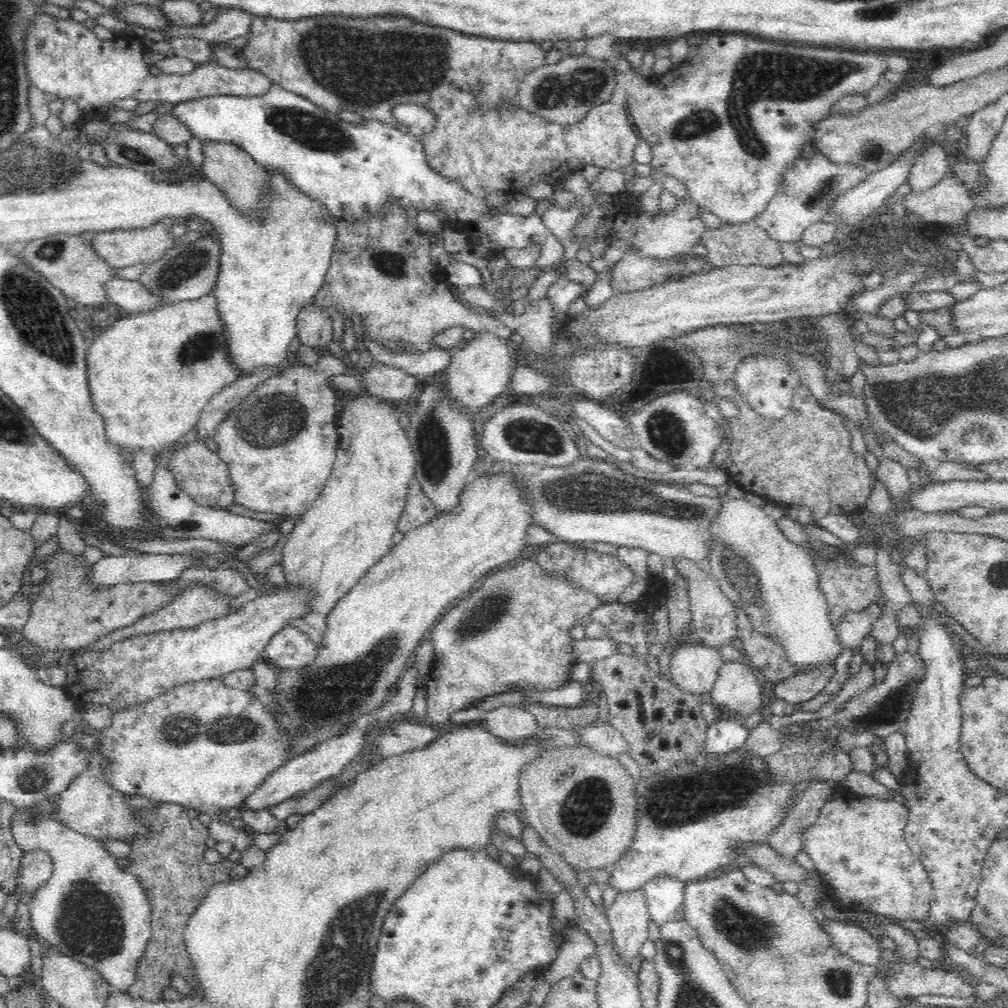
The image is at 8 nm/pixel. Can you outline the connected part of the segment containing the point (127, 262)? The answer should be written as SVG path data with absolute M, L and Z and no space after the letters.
M160 221L146 228L116 229L97 233L92 239L92 248L111 267L126 268L126 266L136 266L136 264L146 266L152 262L158 262L166 254L166 250L174 247L175 236L168 228L169 223Z

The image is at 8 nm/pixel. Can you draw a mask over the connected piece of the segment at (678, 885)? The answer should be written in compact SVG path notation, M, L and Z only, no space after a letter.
M658 876L643 886L647 909L656 924L677 918L685 899L685 882L671 876Z

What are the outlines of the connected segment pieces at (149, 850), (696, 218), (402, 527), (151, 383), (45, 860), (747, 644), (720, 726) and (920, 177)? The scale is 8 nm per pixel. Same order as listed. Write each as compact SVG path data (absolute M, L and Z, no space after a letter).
M160 803L154 809L144 810L150 814L148 824L152 824L154 834L150 838L134 838L130 842L131 865L126 871L136 875L150 899L150 922L152 936L139 958L136 968L136 980L127 994L134 999L163 1001L165 988L170 988L172 976L181 976L190 982L195 976L195 967L186 951L184 928L206 898L210 888L222 882L242 880L249 870L240 862L222 858L218 864L211 865L204 861L206 840L209 837L208 827L196 818L188 816L188 809L180 804Z
M621 191L613 195L614 198L610 202L611 209L609 211L602 211L595 201L592 206L591 217L583 219L580 216L576 220L570 238L578 245L578 248L581 244L586 244L586 241L582 241L584 239L593 244L596 231L599 231L606 234L608 244L613 240L628 240L631 244L627 250L638 251L642 255L655 259L669 259L693 254L694 246L701 243L702 233L708 229L708 226L701 219L700 207L695 205L692 199L679 199L678 206L668 210L668 214L665 214L660 208L658 215L652 220L642 209L640 201L636 207L624 199L624 194Z
M412 479L408 496L406 496L406 508L400 516L397 532L406 535L408 532L429 524L432 520L435 520L436 516L438 516L437 509L434 508L430 499L422 493L418 479Z
M214 293L206 296L200 296L194 300L186 300L180 302L168 302L163 306L158 306L150 312L140 312L135 315L122 315L113 324L105 329L98 330L98 334L90 338L89 344L92 344L87 350L88 368L87 379L89 391L92 397L93 409L104 419L105 437L115 444L124 453L124 455L133 458L138 450L151 452L153 456L159 455L168 444L175 443L178 438L185 436L195 427L200 418L202 409L210 402L212 396L216 396L218 392L222 392L226 386L232 384L239 378L239 372L235 366L229 361L227 355L227 344L225 344L226 335L223 333L224 323L218 316L217 298Z
M32 850L23 856L17 872L17 892L20 901L29 900L52 876L53 864L45 850Z
M736 606L736 613L738 613L736 617L739 647L745 654L749 665L754 670L756 668L756 673L760 672L773 684L788 679L792 675L800 674L797 666L786 660L785 650L778 643L777 637L762 635L754 629L748 615L739 606Z
M730 716L730 719L719 718L712 726L708 725L705 754L720 758L722 754L730 754L745 746L749 737L745 721Z
M922 140L922 142L925 142L925 144L927 144L927 146L921 151L921 156L916 160L916 163L914 164L914 166L912 166L912 170L910 170L910 174L909 174L909 185L911 186L911 190L913 192L926 192L926 190L930 190L930 188L932 188L932 186L934 186L935 184L938 184L940 182L940 180L942 180L946 175L949 174L949 163L947 160L947 156L946 156L946 150L944 150L944 147L942 147L942 145L938 145L938 143L926 143L926 140Z

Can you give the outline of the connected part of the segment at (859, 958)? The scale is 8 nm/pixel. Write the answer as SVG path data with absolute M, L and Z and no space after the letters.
M825 918L822 929L830 935L834 947L848 955L857 964L878 966L882 952L874 938L860 924L841 920L840 918Z

